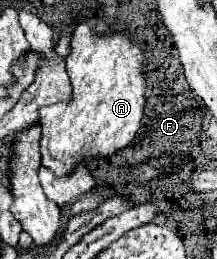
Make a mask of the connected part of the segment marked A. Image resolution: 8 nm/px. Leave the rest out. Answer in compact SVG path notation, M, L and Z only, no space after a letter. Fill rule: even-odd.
M82 22L72 32L70 48L72 48L70 54L66 56L66 70L72 84L72 98L68 102L42 108L40 118L36 122L42 128L42 140L40 140L42 164L58 178L72 174L78 166L84 166L86 160L90 158L96 156L108 158L114 152L128 146L140 128L140 120L146 104L146 96L144 96L146 78L142 74L146 68L144 52L140 50L138 44L130 42L126 34L96 34L94 30L90 30L86 22Z

